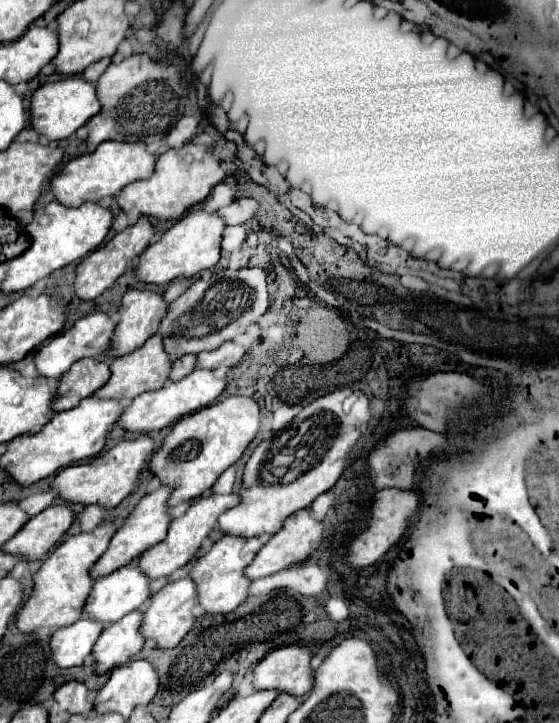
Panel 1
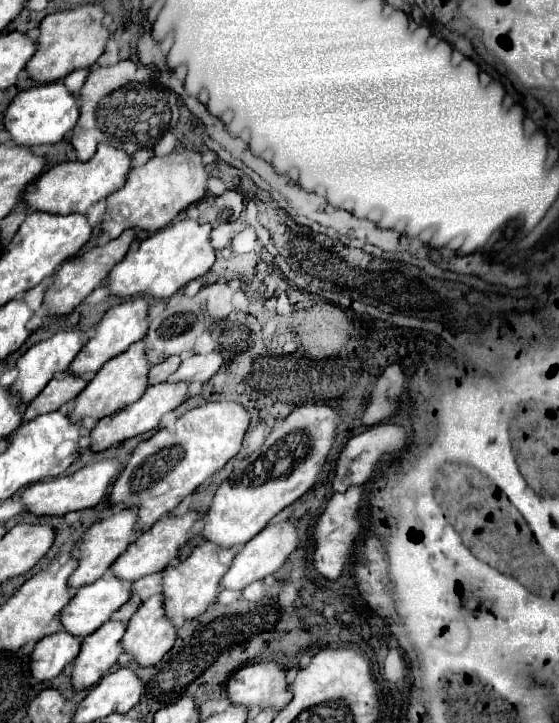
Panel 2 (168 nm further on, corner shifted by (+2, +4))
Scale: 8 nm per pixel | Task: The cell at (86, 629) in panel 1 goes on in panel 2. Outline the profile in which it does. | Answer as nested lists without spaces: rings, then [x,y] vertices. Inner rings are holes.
[[[57,632],[39,640],[31,652],[29,662],[33,678],[37,678],[39,682],[55,678],[67,664],[75,660],[75,656],[79,654],[79,646],[81,638],[67,632]]]

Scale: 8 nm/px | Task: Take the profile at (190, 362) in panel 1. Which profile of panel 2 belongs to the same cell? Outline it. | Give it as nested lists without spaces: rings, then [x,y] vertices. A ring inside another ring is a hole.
[[[171,356],[171,358],[167,358],[165,362],[153,366],[153,368],[149,370],[149,386],[151,386],[151,384],[161,384],[161,382],[165,382],[165,380],[179,368],[179,364],[181,364],[181,358],[179,358],[179,356]]]

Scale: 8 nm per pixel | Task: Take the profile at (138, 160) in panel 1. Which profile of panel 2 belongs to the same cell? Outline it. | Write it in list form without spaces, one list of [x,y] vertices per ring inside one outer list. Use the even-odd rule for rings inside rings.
[[[107,144],[99,146],[95,156],[89,162],[61,162],[53,168],[49,168],[39,180],[35,180],[25,190],[25,204],[33,212],[47,212],[47,214],[69,214],[79,212],[85,214],[85,210],[107,198],[111,192],[119,190],[125,184],[127,172],[131,170],[131,156],[123,154],[119,148],[111,148]],[[31,190],[31,192],[29,192]]]

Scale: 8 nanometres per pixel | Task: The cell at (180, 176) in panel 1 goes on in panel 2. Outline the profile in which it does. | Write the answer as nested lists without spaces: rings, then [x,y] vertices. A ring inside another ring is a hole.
[[[183,150],[183,152],[173,152],[167,158],[153,156],[145,166],[129,170],[125,186],[107,196],[107,208],[103,214],[101,232],[109,234],[109,238],[117,238],[127,228],[139,228],[147,232],[165,228],[181,210],[205,198],[207,194],[205,182],[209,174],[205,166],[201,170],[195,170],[199,162],[201,162],[199,152]]]

